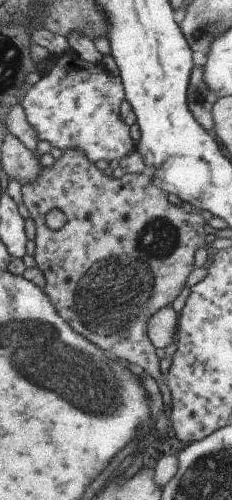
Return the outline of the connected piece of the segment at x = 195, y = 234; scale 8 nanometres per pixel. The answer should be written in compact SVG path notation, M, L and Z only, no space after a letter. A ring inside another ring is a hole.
M64 150L59 159L54 160L50 169L43 169L41 166L41 173L39 177L30 184L22 184L22 202L26 207L30 219L35 223L35 252L32 256L36 268L44 275L45 287L43 292L49 297L52 305L57 310L59 316L83 338L86 338L90 343L98 346L101 350L105 350L114 355L117 359L128 362L131 367L136 367L138 370L148 374L157 383L157 388L161 395L163 404L172 408L172 399L165 381L160 378L158 369L159 360L154 354L154 348L151 347L150 340L146 335L145 325L149 317L157 312L160 308L170 306L174 298L179 294L182 289L182 283L186 276L192 269L194 251L202 248L204 244L210 242L210 237L204 234L202 225L206 224L199 215L199 211L194 210L192 213L186 213L182 205L176 203L174 200L168 198L154 182L149 181L149 172L142 174L124 174L119 179L114 179L112 176L105 177L102 171L96 169L94 164L85 158L78 150ZM50 209L59 209L66 216L66 223L64 226L57 230L52 231L44 224L44 215Z

